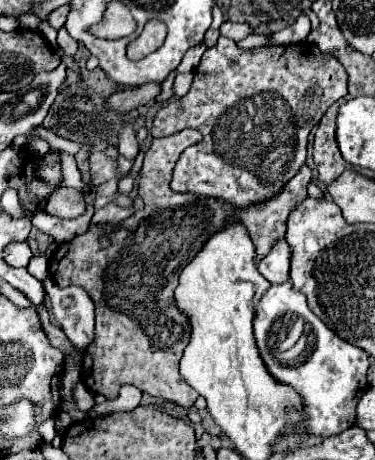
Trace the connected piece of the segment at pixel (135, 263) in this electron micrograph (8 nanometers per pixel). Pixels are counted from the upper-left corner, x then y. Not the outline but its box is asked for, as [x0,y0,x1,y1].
[49,130,311,408]

